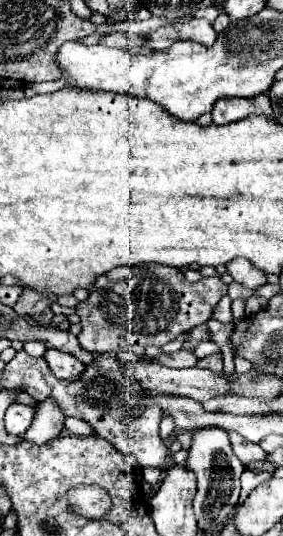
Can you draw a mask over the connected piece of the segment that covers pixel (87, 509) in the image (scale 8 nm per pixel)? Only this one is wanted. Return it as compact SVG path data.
M80 486L68 492L70 508L90 520L104 518L110 512L110 496L104 488L98 486Z

